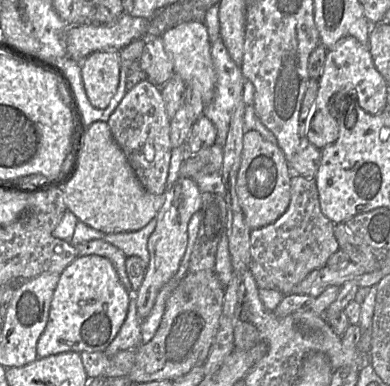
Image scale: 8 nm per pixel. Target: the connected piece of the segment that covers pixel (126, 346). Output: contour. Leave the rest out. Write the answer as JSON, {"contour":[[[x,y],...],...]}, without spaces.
{"contour":[[[129,291],[129,306],[126,319],[111,344],[104,350],[112,356],[122,350],[136,349],[141,344],[141,318],[137,312],[137,292]]]}

